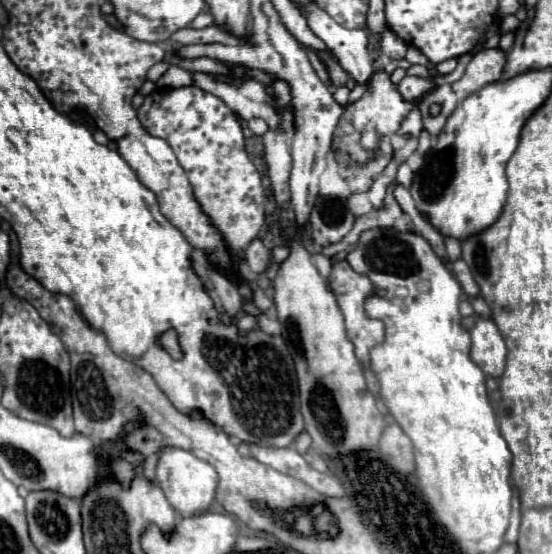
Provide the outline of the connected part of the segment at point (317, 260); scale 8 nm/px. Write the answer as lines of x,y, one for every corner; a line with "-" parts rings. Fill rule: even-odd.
313,254
313,264
317,266
317,270
327,278
329,270
331,270
331,258
323,256
323,254

